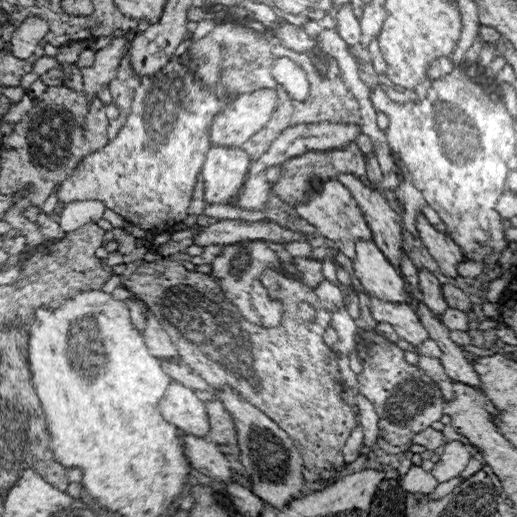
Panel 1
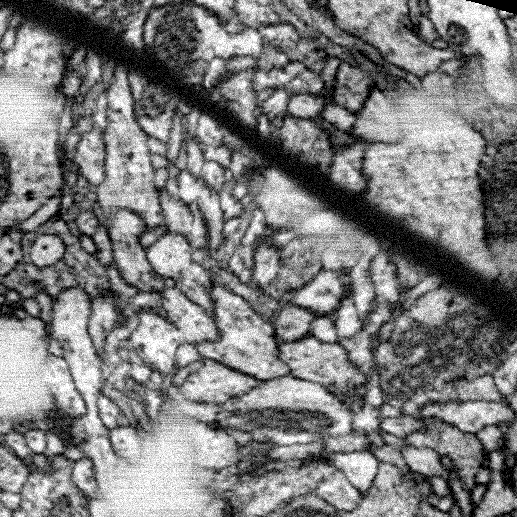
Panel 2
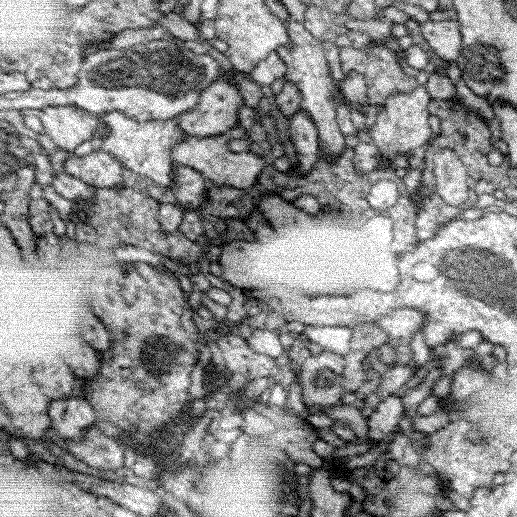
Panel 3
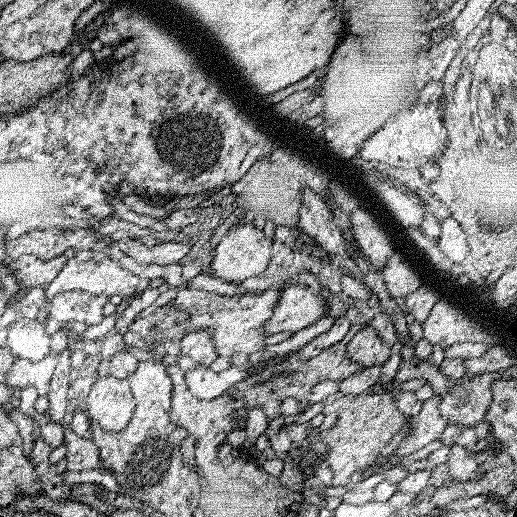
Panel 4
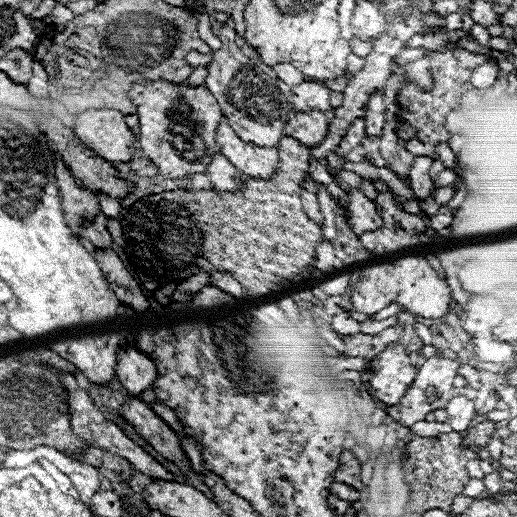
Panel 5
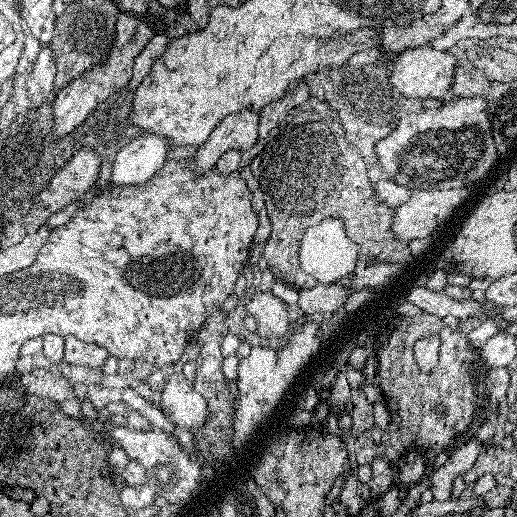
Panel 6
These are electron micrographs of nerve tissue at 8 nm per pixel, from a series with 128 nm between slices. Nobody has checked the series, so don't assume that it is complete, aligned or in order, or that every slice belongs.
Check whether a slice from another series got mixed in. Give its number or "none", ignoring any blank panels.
none

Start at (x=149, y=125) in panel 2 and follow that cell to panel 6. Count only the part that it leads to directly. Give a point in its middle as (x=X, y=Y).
(x=177, y=479)

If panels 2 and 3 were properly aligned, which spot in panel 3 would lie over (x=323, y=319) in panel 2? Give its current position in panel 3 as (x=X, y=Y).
(x=99, y=179)

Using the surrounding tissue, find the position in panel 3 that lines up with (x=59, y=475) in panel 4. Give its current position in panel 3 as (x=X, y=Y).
(x=493, y=347)

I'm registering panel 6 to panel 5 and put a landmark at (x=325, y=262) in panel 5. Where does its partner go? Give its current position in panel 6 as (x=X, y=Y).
(x=306, y=313)

